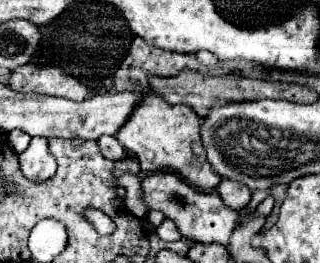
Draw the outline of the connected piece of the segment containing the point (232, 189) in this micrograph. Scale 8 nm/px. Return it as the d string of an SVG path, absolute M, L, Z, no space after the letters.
M222 180L216 190L218 190L222 202L228 208L234 208L234 210L246 206L248 200L250 200L250 196L252 196L252 190L250 188L244 188L244 184L234 182L234 180Z

